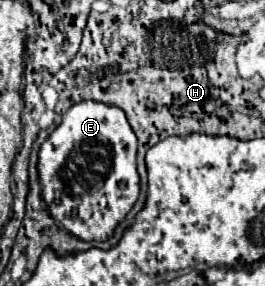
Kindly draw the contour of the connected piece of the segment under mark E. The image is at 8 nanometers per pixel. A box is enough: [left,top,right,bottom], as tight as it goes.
[39,101,139,241]

